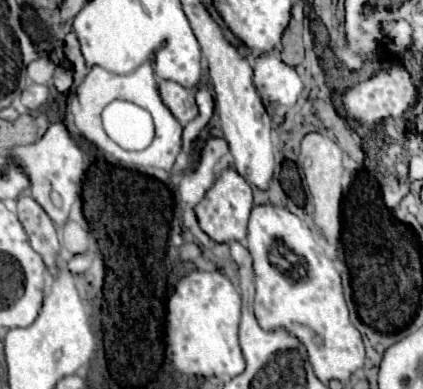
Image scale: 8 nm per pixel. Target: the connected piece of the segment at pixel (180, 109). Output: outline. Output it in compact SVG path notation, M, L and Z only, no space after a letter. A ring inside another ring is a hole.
M160 80L158 92L162 96L162 102L168 106L174 118L178 118L180 124L188 124L198 116L198 106L196 106L192 88L184 88L170 80Z

